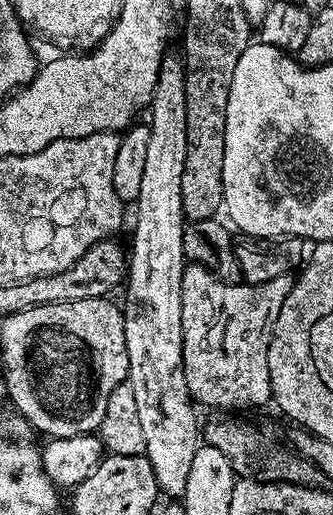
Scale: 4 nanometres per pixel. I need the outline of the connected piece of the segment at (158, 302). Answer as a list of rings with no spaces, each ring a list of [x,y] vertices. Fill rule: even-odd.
[[[166,53],[161,58],[159,65],[159,73],[155,81],[155,89],[153,90],[153,100],[149,102],[147,108],[147,126],[151,133],[151,138],[147,144],[147,157],[145,158],[145,168],[143,169],[143,177],[139,188],[139,197],[135,204],[137,210],[137,224],[133,227],[133,251],[127,255],[127,282],[124,284],[125,303],[123,302],[123,314],[125,317],[125,340],[127,341],[127,357],[129,358],[129,378],[128,383],[131,389],[135,389],[135,402],[139,408],[139,422],[143,425],[143,434],[147,441],[145,446],[146,457],[151,461],[151,469],[155,469],[155,481],[157,482],[157,490],[165,497],[181,497],[184,496],[187,489],[187,481],[191,477],[191,465],[195,461],[195,453],[199,446],[199,419],[197,423],[197,415],[193,396],[187,389],[187,377],[183,369],[183,305],[181,304],[181,282],[183,281],[183,273],[187,266],[185,258],[185,250],[183,249],[183,233],[187,226],[185,210],[183,209],[183,169],[187,165],[187,93],[185,92],[185,60],[180,54]]]

